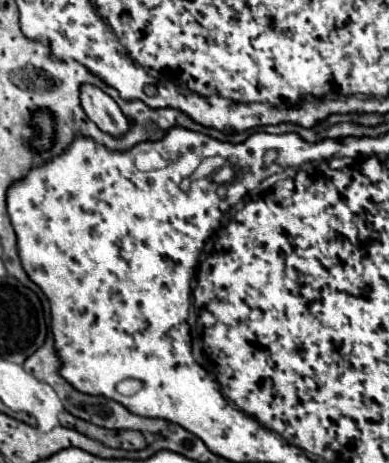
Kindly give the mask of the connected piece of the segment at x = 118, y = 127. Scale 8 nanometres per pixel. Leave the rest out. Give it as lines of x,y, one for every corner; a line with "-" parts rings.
93,85
81,87
81,105
87,113
87,117
105,133
111,133
111,137
123,137
127,133
127,117
123,117
117,103
105,95
101,89

